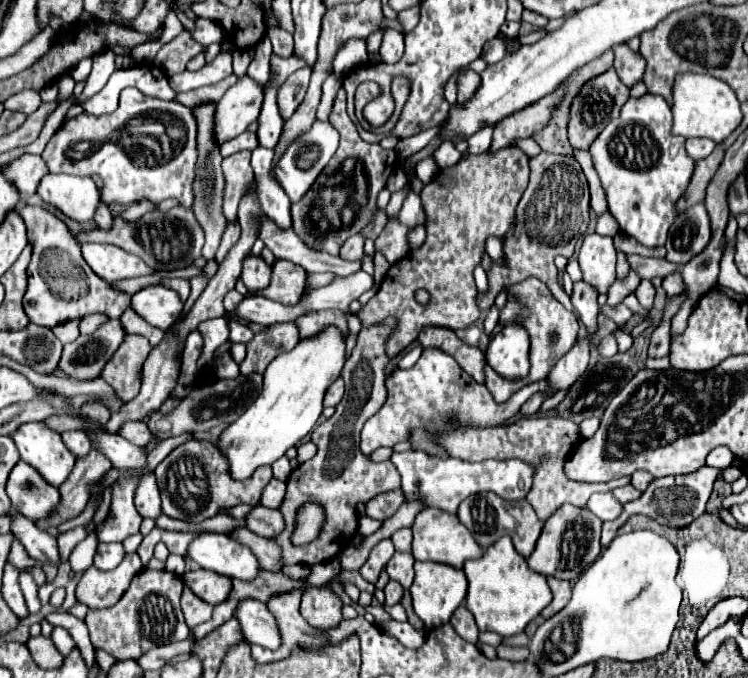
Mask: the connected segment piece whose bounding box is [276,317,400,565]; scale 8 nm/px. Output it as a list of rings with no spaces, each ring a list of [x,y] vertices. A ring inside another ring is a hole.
[[[386,317],[384,323],[364,327],[358,333],[356,347],[354,347],[352,355],[346,359],[346,365],[342,369],[342,377],[346,381],[344,399],[338,403],[336,413],[312,431],[312,441],[318,445],[316,457],[302,463],[300,467],[296,467],[286,483],[288,491],[286,491],[286,499],[280,507],[280,511],[284,513],[284,519],[286,519],[286,529],[284,529],[284,533],[280,533],[276,537],[276,543],[280,543],[280,547],[282,547],[282,561],[286,565],[296,565],[296,563],[316,565],[316,563],[328,561],[332,557],[338,557],[352,543],[354,533],[358,529],[356,505],[366,503],[380,493],[400,487],[400,475],[390,461],[372,463],[360,451],[360,431],[362,431],[364,423],[386,401],[384,369],[390,361],[390,357],[386,353],[386,341],[394,333],[394,329],[396,329],[396,319]],[[304,503],[322,505],[326,519],[324,519],[324,527],[322,527],[320,535],[314,541],[306,543],[304,547],[294,547],[290,537],[296,527],[298,509]]]

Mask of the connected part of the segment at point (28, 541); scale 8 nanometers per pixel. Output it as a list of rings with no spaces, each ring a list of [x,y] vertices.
[[[10,511],[6,515],[12,519],[10,531],[14,533],[16,539],[20,539],[20,543],[24,545],[24,549],[28,551],[30,557],[34,557],[40,563],[48,563],[48,561],[52,561],[56,565],[60,563],[56,537],[52,537],[46,531],[38,529],[36,523],[32,523],[30,519],[26,519],[18,511]]]

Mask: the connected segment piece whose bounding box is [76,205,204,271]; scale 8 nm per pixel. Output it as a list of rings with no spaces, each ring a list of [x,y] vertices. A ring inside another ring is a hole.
[[[180,205],[166,213],[154,209],[152,213],[146,213],[136,223],[128,223],[120,217],[114,217],[114,227],[110,231],[94,229],[90,233],[78,235],[76,239],[80,245],[82,243],[112,243],[132,255],[138,255],[148,267],[156,271],[172,271],[172,269],[188,267],[188,255],[192,265],[196,259],[202,257],[202,247],[204,247],[204,231],[198,225],[196,217],[192,215],[192,209],[184,209]]]

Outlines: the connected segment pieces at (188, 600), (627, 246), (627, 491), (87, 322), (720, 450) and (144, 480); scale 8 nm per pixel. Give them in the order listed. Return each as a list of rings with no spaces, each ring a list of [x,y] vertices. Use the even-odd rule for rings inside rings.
[[[186,587],[182,593],[182,613],[186,619],[186,625],[190,629],[194,629],[200,623],[206,623],[212,617],[212,605],[200,601],[198,597],[194,597],[194,593],[190,593],[190,589]]]
[[[618,233],[614,237],[614,245],[616,245],[616,249],[620,249],[624,253],[636,253],[636,255],[642,255],[642,257],[664,257],[666,255],[666,249],[664,247],[648,249],[648,247],[640,245],[638,241],[634,241],[634,237],[628,237],[624,233]]]
[[[626,485],[626,487],[618,487],[618,489],[614,489],[612,491],[614,493],[614,497],[620,501],[620,503],[628,503],[628,501],[634,501],[634,499],[638,499],[642,493],[638,491],[638,489],[634,489],[632,485]]]
[[[94,313],[94,315],[86,315],[80,323],[80,333],[86,335],[86,333],[94,333],[94,329],[98,325],[102,325],[102,321],[106,321],[108,317],[106,315],[100,315],[100,313]]]
[[[716,447],[708,457],[706,457],[706,463],[710,467],[716,467],[716,469],[724,469],[732,463],[732,453],[726,449],[726,447]]]
[[[148,473],[146,477],[140,477],[140,485],[136,489],[136,509],[142,517],[150,517],[150,519],[158,519],[162,515],[162,507],[160,507],[160,493],[156,487],[156,477],[152,473]]]

